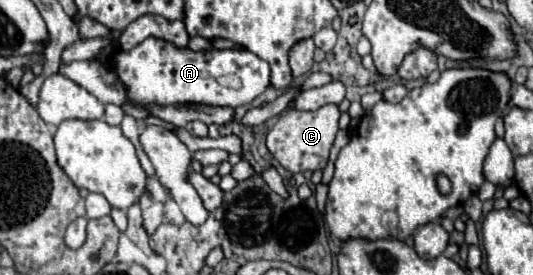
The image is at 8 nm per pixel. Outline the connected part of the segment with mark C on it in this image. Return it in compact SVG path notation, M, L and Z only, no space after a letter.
M334 104L322 106L316 112L302 112L296 108L288 108L282 112L280 120L268 132L266 146L274 154L274 158L292 174L306 172L306 170L312 172L322 170L328 162L330 148L338 132L338 118L340 118L340 110Z

